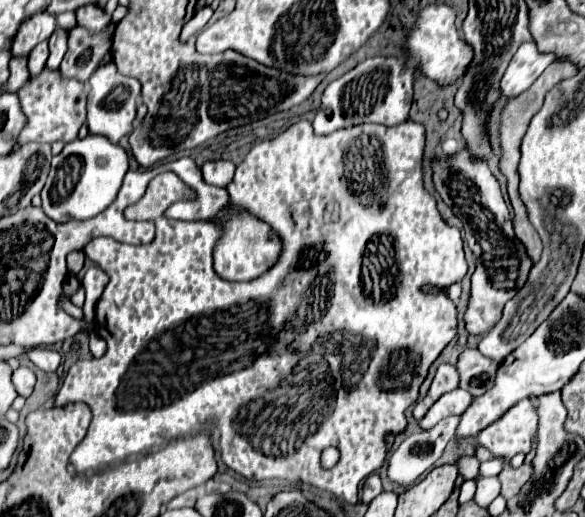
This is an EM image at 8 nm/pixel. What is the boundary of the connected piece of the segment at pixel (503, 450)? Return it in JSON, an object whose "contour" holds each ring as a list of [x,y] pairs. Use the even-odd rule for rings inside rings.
{"contour":[[[529,400],[511,406],[499,420],[477,434],[479,444],[489,448],[495,456],[513,458],[517,452],[529,452],[537,432],[537,410]]]}

